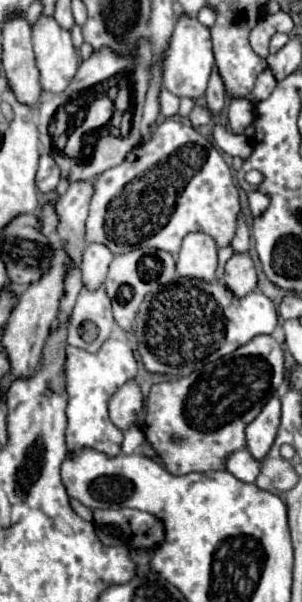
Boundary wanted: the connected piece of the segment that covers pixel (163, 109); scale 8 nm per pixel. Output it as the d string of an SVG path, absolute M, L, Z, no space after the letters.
M160 90L160 96L158 96L158 102L160 102L160 114L170 118L170 116L176 116L178 114L178 104L180 104L180 98L170 94L168 90Z

